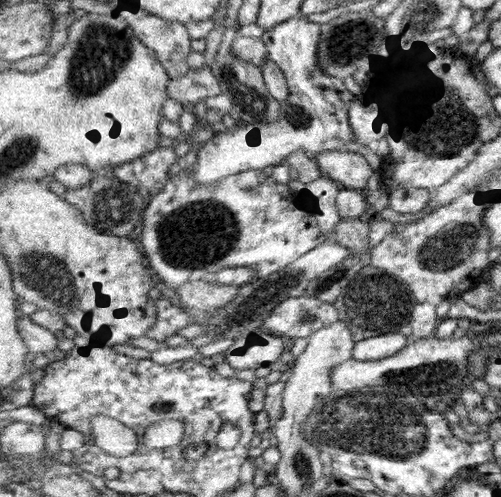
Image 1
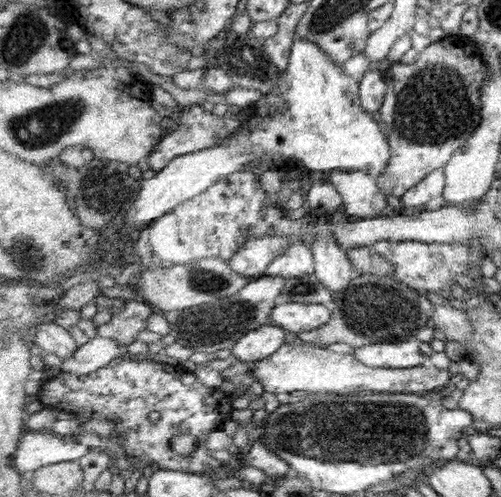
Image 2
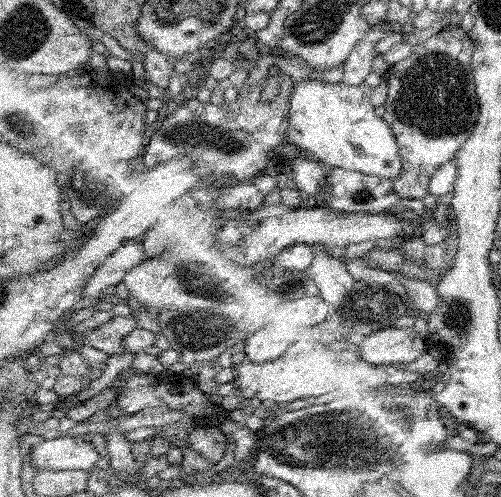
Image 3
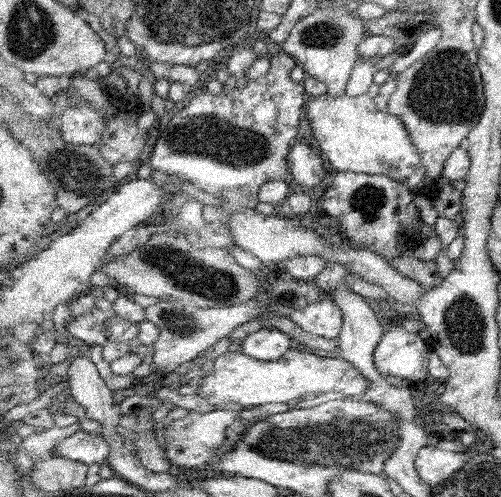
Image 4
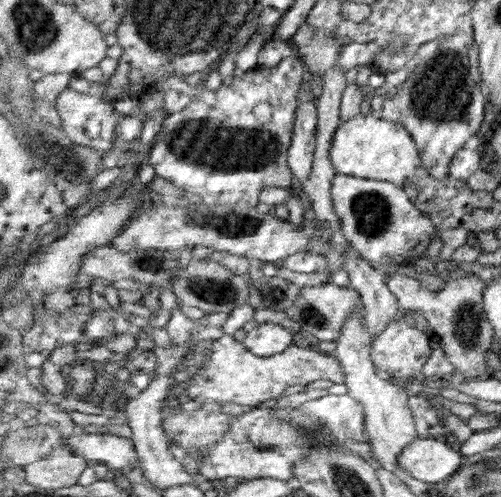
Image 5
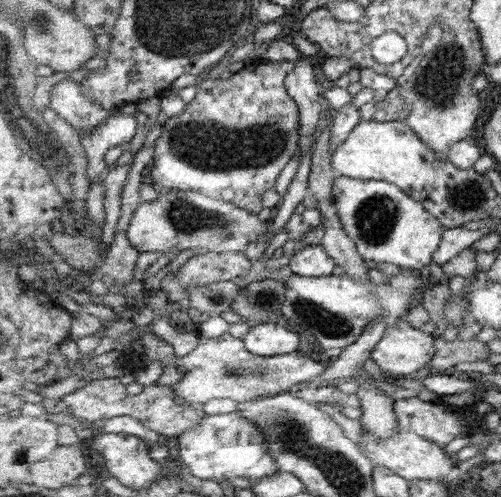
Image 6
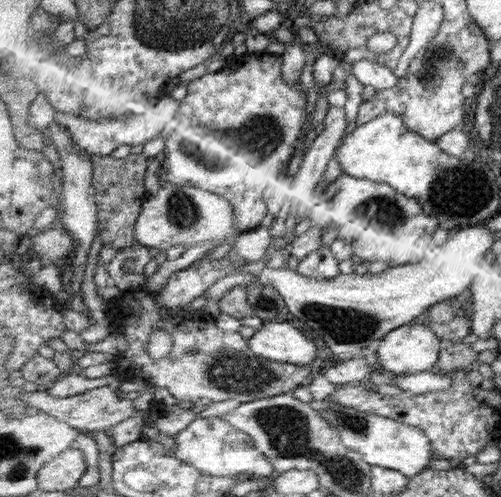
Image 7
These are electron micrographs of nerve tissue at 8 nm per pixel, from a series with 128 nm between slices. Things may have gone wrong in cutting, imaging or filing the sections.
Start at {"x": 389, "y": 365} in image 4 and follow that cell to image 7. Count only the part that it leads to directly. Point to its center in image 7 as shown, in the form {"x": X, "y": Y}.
{"x": 414, "y": 350}

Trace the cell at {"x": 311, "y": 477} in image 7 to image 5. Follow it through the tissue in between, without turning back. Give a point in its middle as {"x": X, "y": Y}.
{"x": 257, "y": 492}

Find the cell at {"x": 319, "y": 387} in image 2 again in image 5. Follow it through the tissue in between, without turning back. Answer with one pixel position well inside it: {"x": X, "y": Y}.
{"x": 236, "y": 376}

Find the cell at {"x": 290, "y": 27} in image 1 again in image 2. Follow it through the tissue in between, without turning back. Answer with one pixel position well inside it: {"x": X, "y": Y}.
{"x": 318, "y": 114}

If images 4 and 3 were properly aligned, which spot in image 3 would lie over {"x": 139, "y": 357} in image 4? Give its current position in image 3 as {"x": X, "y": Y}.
{"x": 145, "y": 365}

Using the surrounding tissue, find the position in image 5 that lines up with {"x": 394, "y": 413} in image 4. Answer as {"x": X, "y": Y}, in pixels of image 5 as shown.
{"x": 392, "y": 410}

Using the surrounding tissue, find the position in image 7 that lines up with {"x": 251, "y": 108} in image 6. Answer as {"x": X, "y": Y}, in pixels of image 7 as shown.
{"x": 245, "y": 105}

